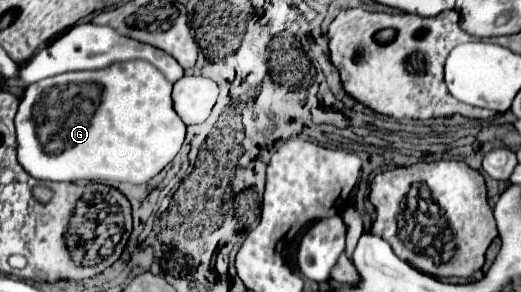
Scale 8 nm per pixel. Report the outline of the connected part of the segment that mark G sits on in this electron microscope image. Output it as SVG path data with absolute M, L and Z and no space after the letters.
M146 61L114 63L98 71L62 73L30 85L16 113L18 161L36 179L42 181L124 181L148 183L180 151L186 125L172 107L172 83Z

